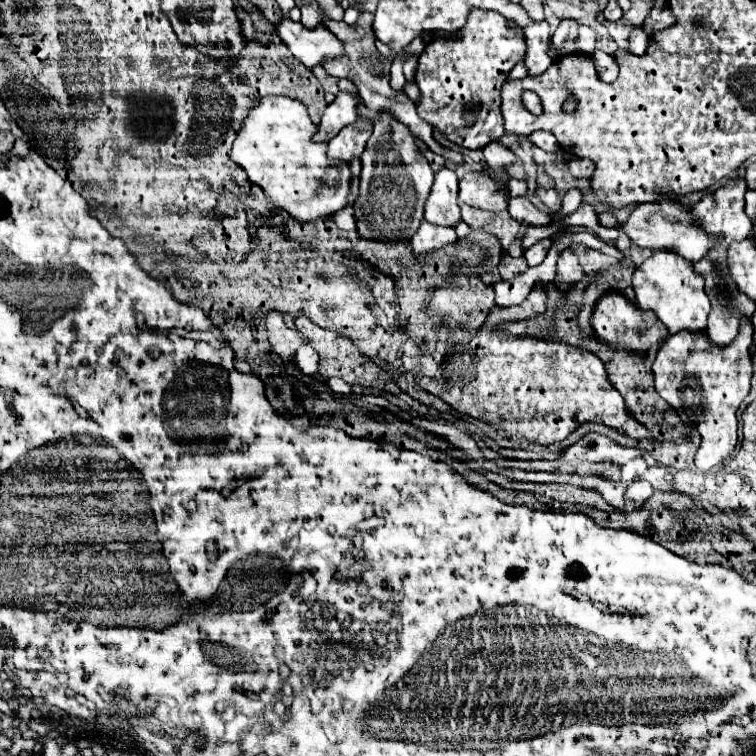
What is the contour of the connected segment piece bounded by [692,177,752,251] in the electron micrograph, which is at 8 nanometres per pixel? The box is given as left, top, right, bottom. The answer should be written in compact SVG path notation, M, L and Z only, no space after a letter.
M734 177L724 187L706 193L692 207L694 219L700 219L708 233L722 233L726 237L724 245L712 247L716 251L726 251L732 241L744 241L752 231L752 221L744 211L744 193L748 189L744 183L744 177Z

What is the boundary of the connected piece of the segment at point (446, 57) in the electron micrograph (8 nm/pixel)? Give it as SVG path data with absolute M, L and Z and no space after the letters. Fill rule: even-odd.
M472 11L468 23L458 31L458 39L432 39L420 55L416 69L416 83L420 87L420 99L416 103L418 115L432 127L440 129L444 137L466 149L484 149L492 141L500 141L504 135L504 119L500 113L500 89L510 69L524 59L526 39L520 27L512 27L504 15L496 11Z

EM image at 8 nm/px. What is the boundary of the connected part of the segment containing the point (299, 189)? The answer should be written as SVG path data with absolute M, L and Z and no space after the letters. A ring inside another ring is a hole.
M268 95L248 113L230 151L232 161L248 173L248 179L260 185L276 207L302 223L328 219L336 211L342 211L348 205L352 187L350 165L332 165L326 155L326 143L312 141L314 135L316 125L302 101Z

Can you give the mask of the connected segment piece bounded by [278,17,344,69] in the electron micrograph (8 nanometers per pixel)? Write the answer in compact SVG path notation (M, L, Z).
M282 17L278 23L278 35L288 45L292 55L308 69L312 69L314 65L322 65L326 57L344 55L342 43L324 25L308 29L300 21Z

